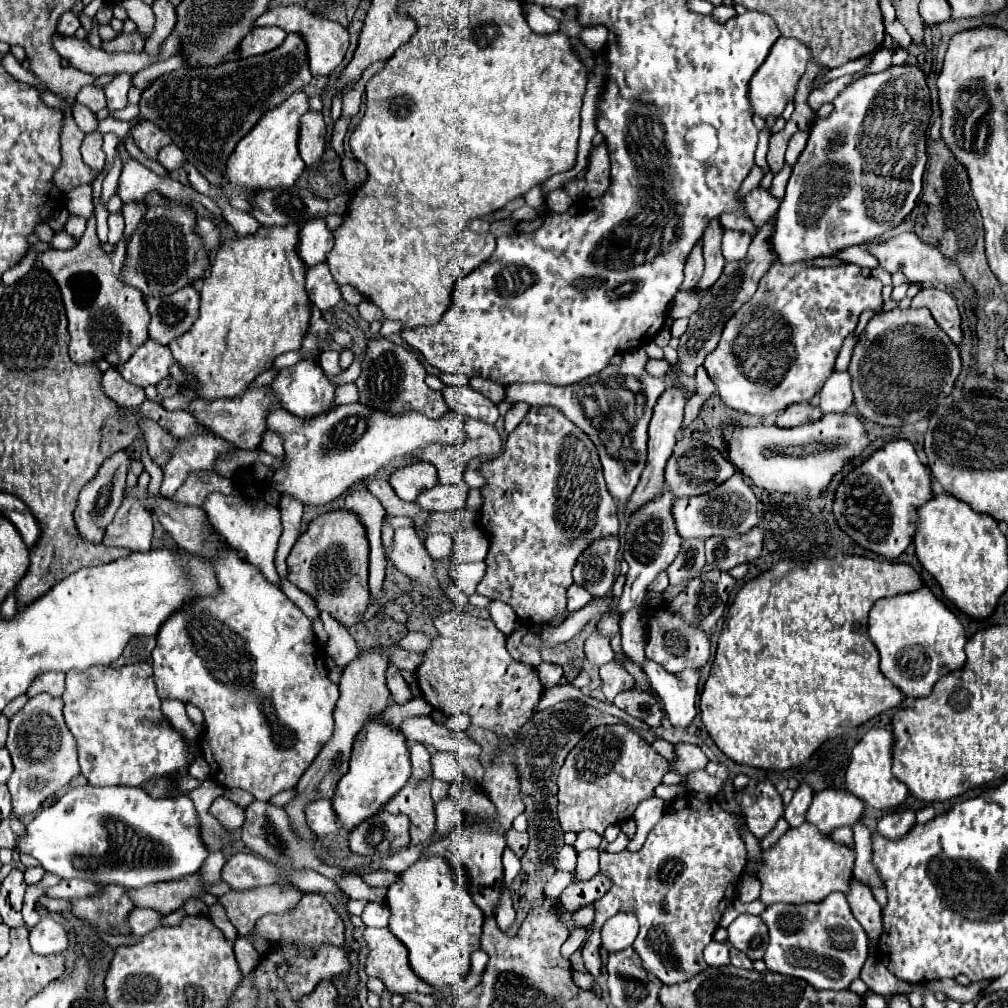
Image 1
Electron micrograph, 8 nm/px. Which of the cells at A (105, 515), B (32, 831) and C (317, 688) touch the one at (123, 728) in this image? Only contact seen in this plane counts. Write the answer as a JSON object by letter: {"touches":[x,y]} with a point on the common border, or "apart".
{"A":"apart","B":{"touches":[114,785]},"C":{"touches":[153,680]}}

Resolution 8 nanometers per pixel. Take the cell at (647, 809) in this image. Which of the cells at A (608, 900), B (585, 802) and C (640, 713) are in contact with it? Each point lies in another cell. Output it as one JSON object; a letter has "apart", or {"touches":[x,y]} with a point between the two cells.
{"A":{"touches":[649,831]},"B":{"touches":[639,803]},"C":"apart"}

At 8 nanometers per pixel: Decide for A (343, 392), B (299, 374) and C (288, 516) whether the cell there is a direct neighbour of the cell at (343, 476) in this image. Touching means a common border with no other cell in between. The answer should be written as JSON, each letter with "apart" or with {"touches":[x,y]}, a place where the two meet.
{"A":{"touches":[343,404]},"B":{"touches":[304,418]},"C":{"touches":[293,498]}}

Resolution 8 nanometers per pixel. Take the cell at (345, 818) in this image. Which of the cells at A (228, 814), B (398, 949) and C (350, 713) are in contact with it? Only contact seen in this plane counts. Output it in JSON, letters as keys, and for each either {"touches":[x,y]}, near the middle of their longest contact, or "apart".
{"A":"apart","B":"apart","C":{"touches":[350,755]}}

